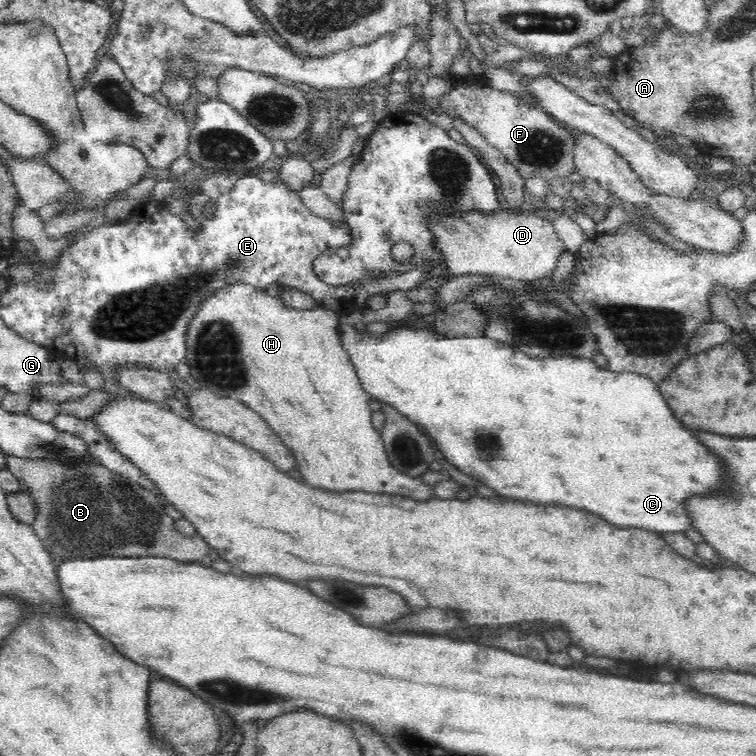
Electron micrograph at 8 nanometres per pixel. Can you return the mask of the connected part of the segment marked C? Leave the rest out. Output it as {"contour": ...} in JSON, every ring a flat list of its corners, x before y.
{"contour":[[338,323,338,334,342,346,348,353,349,360,356,366,361,378,363,389,369,400,381,402,395,408,419,429,426,432,426,436,434,443,435,450,441,452,446,462,455,466,468,476,476,478,482,484,496,490,501,497,543,506,564,506,572,509,586,510,596,513,616,526,634,527,659,534,672,530,686,530,691,528,687,512,682,508,682,500,694,492,708,492,714,490,720,476,718,460,696,442,696,438,682,430,680,422,672,416,668,403,654,382,639,374,612,374,610,370,598,368,594,362,586,362,582,358,548,358,548,360,532,360,526,354,506,348,504,344,493,338,482,335,477,337,442,337,436,329,414,329,409,327,390,327,384,334,376,335,370,331,358,330,350,323]]}

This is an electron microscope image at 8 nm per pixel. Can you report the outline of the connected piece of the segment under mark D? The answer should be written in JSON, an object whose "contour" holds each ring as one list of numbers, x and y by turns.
{"contour":[[503,205,494,216,486,216,474,210,474,212,466,212,460,216,446,216,446,218,436,214,432,220,435,224,431,230,447,261,446,270,441,274,441,278,445,278,445,281,456,276,482,274,530,283,540,282,544,278,550,278,556,272,560,256,566,251,564,243,556,237,553,223,540,217,536,211,513,214,513,212,508,212]]}

